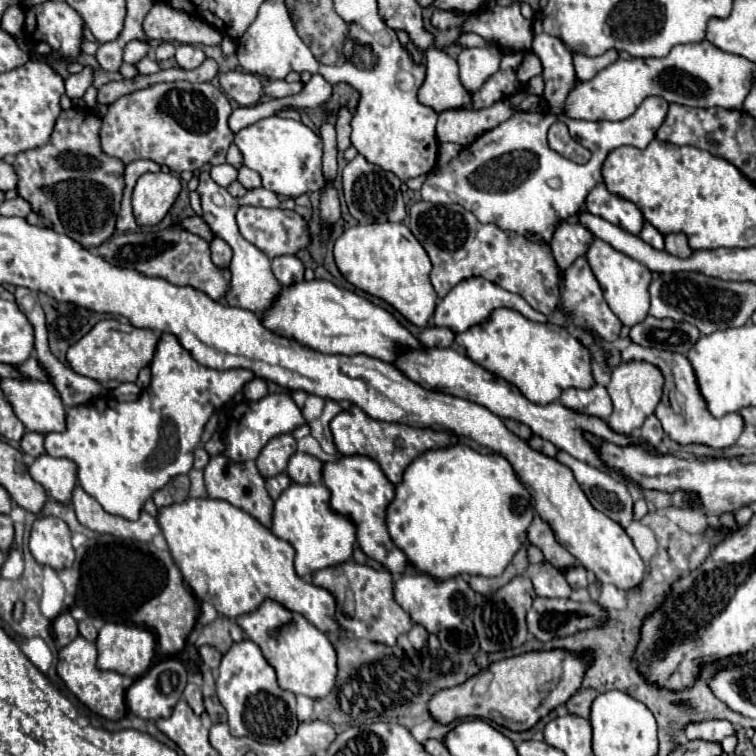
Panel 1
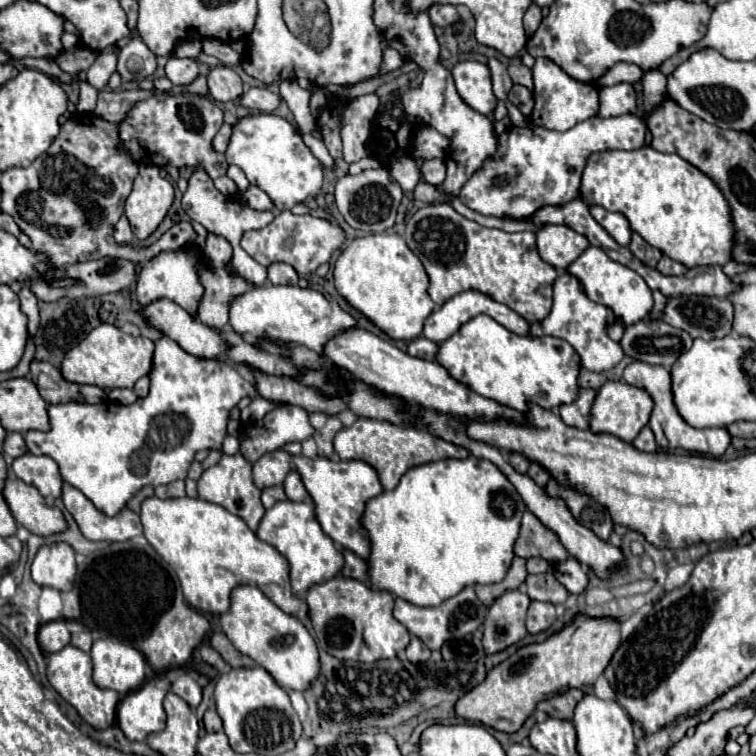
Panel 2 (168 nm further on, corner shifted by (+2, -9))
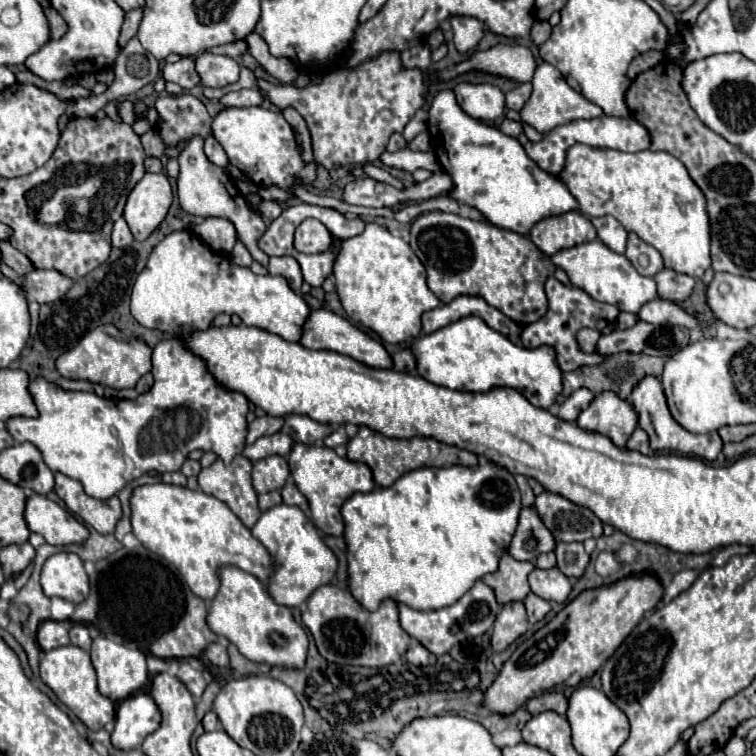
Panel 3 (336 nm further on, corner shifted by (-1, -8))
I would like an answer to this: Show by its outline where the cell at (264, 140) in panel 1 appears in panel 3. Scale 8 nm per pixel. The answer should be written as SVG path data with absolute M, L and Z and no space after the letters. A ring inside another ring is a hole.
M250 106L250 108L222 108L216 118L212 120L212 136L220 142L220 146L224 148L228 160L232 166L236 166L244 176L248 176L256 186L280 186L284 190L288 190L288 186L292 184L302 184L302 186L310 186L312 180L316 178L316 166L314 164L304 164L298 148L296 148L296 140L294 140L294 132L290 128L290 124L284 120L282 112L274 112L262 106Z

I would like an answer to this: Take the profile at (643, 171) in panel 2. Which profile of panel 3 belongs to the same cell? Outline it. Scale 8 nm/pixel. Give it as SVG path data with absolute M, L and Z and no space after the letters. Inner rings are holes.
M574 144L566 150L566 162L558 178L576 198L578 208L584 216L614 216L628 232L636 232L646 244L654 246L666 268L674 272L684 272L692 278L700 278L706 268L710 268L710 224L706 214L706 198L694 180L688 176L684 164L668 152L620 152L612 148L594 148L586 144Z

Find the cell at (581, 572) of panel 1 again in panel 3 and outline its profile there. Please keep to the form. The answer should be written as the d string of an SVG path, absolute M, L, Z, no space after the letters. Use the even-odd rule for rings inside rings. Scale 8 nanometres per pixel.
M558 542L556 558L558 558L558 568L568 578L580 578L590 562L590 556L586 554L582 542L570 542L570 544Z

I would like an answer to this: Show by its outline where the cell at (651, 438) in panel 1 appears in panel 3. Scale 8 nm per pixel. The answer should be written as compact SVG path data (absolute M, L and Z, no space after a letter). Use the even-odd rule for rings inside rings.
M636 428L636 430L634 430L634 434L630 436L626 448L628 448L628 450L636 450L636 452L640 452L640 454L644 454L644 456L652 456L652 454L654 454L654 452L650 450L648 436L646 436L646 432L644 432L642 428Z

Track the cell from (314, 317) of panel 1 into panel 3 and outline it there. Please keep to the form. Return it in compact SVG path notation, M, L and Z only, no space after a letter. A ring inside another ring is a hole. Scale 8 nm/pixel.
M190 230L170 232L154 246L146 268L132 286L130 310L142 326L174 336L206 330L222 312L238 314L246 326L264 328L288 342L300 338L302 324L310 314L306 302L282 276L256 276L250 268L236 266L228 256L220 258L218 252L212 252Z

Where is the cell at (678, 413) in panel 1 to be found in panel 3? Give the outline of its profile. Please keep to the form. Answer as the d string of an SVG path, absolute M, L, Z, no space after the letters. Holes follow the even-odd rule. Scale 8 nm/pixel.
M646 376L632 392L630 400L632 408L638 414L638 426L648 434L650 438L650 448L652 450L674 450L680 454L690 454L690 456L698 456L702 460L716 460L716 456L722 452L722 440L718 436L718 432L708 432L708 434L692 434L688 430L684 430L670 414L666 398L664 398L664 390L658 378L654 376Z

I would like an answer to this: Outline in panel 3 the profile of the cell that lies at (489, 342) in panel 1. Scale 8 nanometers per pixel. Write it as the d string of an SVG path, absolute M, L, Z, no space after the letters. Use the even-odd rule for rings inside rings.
M466 316L432 334L422 334L410 342L416 352L416 368L428 382L466 392L488 392L494 386L516 388L536 408L548 408L562 392L562 372L556 364L554 350L540 346L526 350L512 344L506 336L488 328L478 316Z

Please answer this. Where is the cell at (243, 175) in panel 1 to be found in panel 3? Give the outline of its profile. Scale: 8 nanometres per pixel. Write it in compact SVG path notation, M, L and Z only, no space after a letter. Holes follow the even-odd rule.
M262 200L262 204L258 206L258 210L260 210L266 218L270 218L270 220L278 218L278 216L280 216L280 212L282 212L280 204L278 204L278 202L274 202L274 200Z

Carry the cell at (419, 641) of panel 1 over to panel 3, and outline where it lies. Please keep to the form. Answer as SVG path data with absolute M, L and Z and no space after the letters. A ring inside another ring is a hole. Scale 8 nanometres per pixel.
M412 642L410 650L405 653L405 658L409 664L420 668L434 665L437 661L437 657L431 652L428 652L420 642Z

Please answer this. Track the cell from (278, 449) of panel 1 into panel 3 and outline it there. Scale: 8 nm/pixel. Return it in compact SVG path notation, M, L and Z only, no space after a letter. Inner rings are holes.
M268 456L252 466L252 486L258 494L280 490L290 476L288 462L282 456Z

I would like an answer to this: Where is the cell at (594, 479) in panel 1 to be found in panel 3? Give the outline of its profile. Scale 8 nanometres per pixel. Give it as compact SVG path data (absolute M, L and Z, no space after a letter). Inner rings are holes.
M542 492L540 496L536 496L536 512L558 542L584 542L586 538L602 536L602 522L588 508L576 506L560 494Z

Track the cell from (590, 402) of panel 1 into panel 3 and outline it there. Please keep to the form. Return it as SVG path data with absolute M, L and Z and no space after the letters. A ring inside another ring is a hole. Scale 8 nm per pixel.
M580 388L576 392L572 392L560 406L560 412L558 412L558 418L566 420L566 422L576 422L578 414L590 406L594 394L588 390L588 388Z

